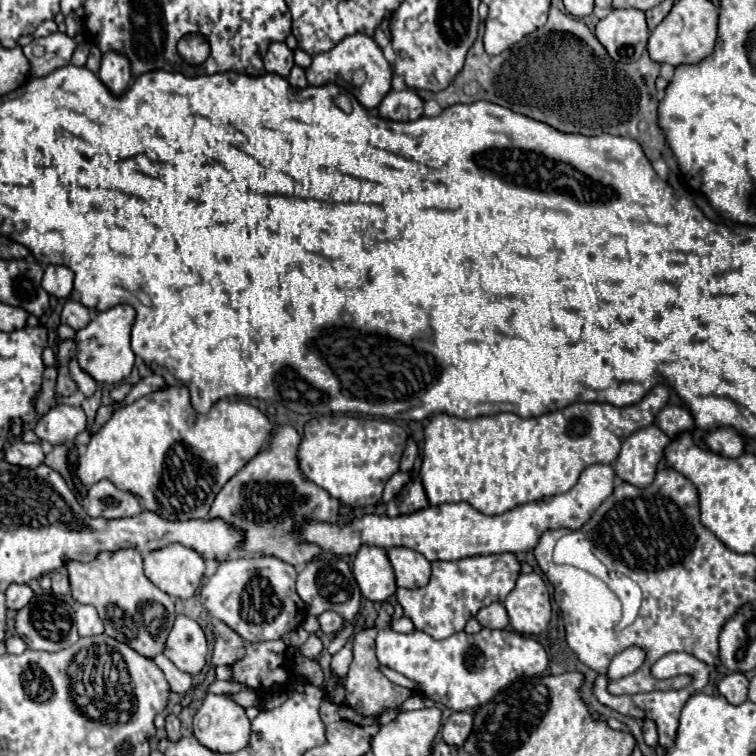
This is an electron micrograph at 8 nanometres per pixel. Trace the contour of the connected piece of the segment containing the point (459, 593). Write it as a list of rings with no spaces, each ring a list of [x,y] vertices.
[[[512,553],[464,557],[458,561],[432,561],[432,577],[428,585],[406,591],[398,589],[396,601],[402,605],[404,617],[408,617],[418,631],[428,633],[434,639],[446,639],[452,633],[462,631],[466,621],[482,607],[488,607],[494,601],[502,603],[512,591],[512,585],[516,585],[518,575],[520,563]]]

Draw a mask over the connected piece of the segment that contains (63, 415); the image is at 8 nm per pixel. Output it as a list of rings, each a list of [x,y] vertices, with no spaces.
[[[56,405],[36,423],[34,433],[40,441],[62,445],[74,441],[74,437],[84,429],[86,429],[86,415],[80,407]]]

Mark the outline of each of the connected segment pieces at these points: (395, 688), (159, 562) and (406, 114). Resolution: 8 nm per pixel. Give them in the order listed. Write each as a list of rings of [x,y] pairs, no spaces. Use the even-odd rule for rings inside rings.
[[[380,611],[378,619],[374,621],[372,627],[366,627],[362,631],[358,631],[354,635],[354,661],[350,665],[350,671],[346,675],[346,701],[350,707],[354,707],[356,711],[360,711],[362,715],[380,715],[384,709],[394,709],[400,707],[410,695],[412,691],[392,683],[382,671],[380,671],[380,663],[376,659],[376,651],[374,651],[374,641],[376,641],[376,633],[380,629],[388,629],[390,627],[390,615],[388,611]]]
[[[172,543],[144,555],[144,573],[170,597],[190,599],[204,577],[204,559],[196,551]]]
[[[414,89],[390,91],[382,99],[378,113],[382,119],[390,121],[416,121],[424,115],[424,101],[418,97]]]

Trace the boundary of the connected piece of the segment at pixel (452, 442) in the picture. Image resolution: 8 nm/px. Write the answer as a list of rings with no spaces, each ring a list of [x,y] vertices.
[[[656,385],[646,397],[628,407],[616,407],[610,403],[584,403],[576,401],[564,409],[544,413],[540,417],[522,419],[514,413],[498,413],[490,417],[458,419],[448,413],[432,417],[424,430],[422,465],[418,472],[430,505],[466,501],[484,515],[500,515],[518,505],[540,501],[550,495],[566,493],[572,489],[584,467],[594,463],[612,463],[618,457],[618,443],[628,439],[638,429],[654,423],[656,413],[668,403],[668,385]]]

